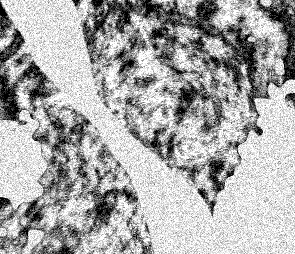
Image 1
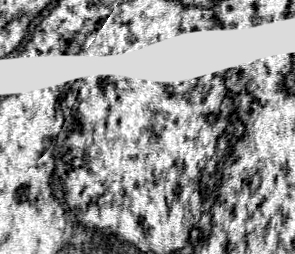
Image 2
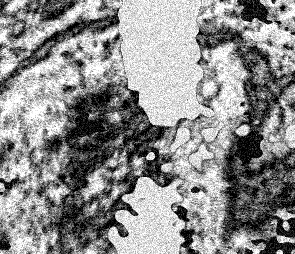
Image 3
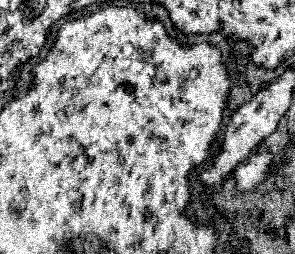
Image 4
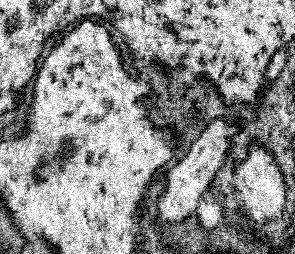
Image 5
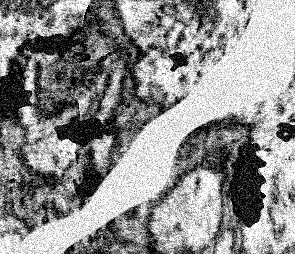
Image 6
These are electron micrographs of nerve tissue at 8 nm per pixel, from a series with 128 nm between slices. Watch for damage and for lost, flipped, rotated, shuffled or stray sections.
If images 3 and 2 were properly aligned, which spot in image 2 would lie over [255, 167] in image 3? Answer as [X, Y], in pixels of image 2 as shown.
[276, 107]

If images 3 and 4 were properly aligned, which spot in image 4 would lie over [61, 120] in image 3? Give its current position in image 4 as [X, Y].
[63, 102]

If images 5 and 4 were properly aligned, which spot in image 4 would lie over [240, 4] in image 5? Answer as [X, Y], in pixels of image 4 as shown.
[264, 3]

